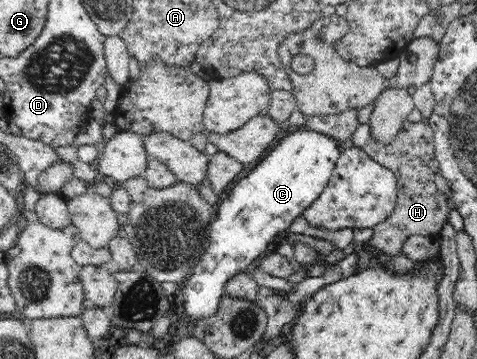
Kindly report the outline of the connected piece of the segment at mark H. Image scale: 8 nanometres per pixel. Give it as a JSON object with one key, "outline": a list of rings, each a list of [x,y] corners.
{"outline":[[[407,120],[392,143],[383,145],[370,141],[364,146],[364,151],[371,159],[394,172],[398,183],[398,200],[391,216],[372,228],[372,237],[365,243],[371,250],[379,253],[364,252],[361,248],[362,244],[358,244],[355,274],[375,265],[381,265],[387,271],[396,273],[393,264],[382,259],[382,255],[391,257],[404,255],[403,244],[410,236],[421,234],[421,236],[437,238],[443,225],[447,224],[450,213],[447,205],[449,202],[443,192],[435,186],[435,174],[427,165],[434,158],[433,136],[434,132],[427,122],[412,123]]]}

